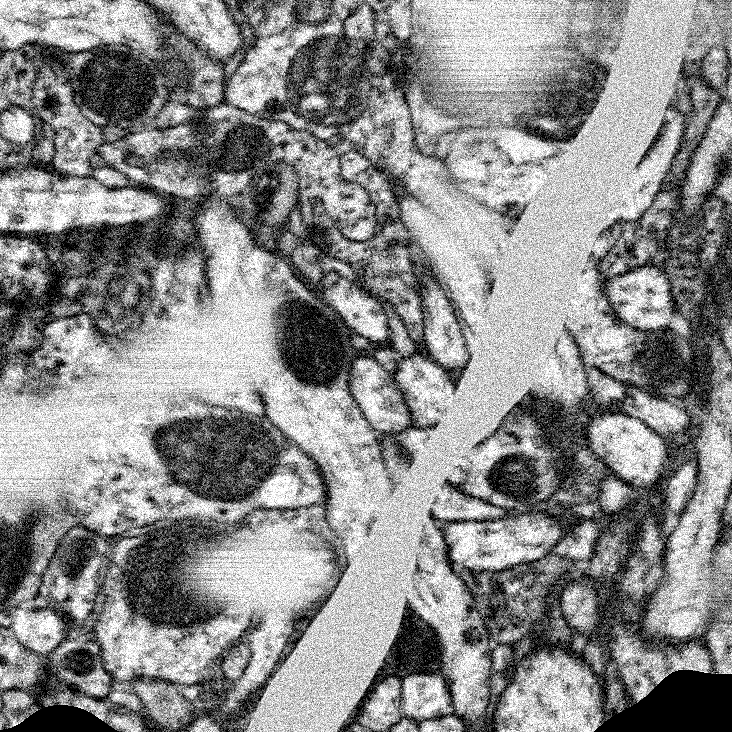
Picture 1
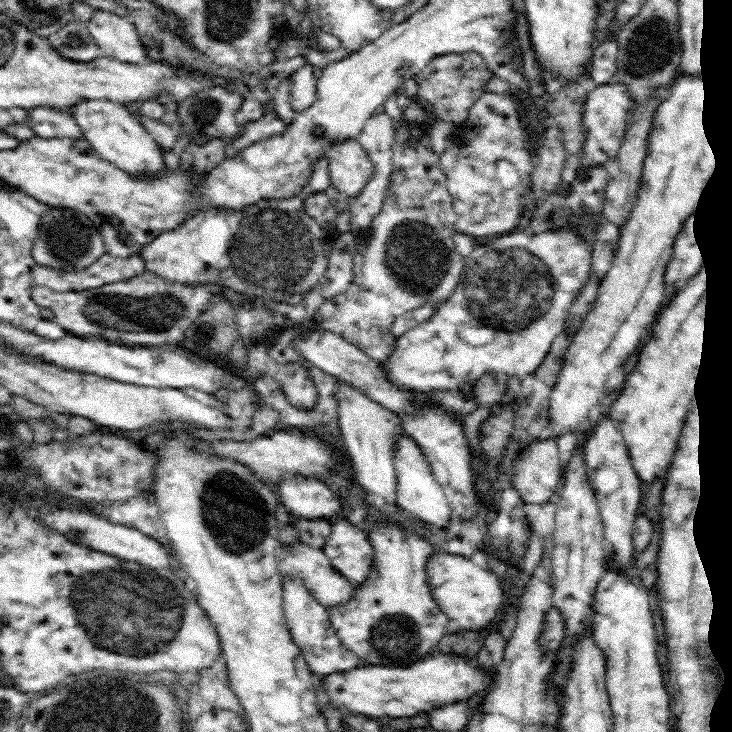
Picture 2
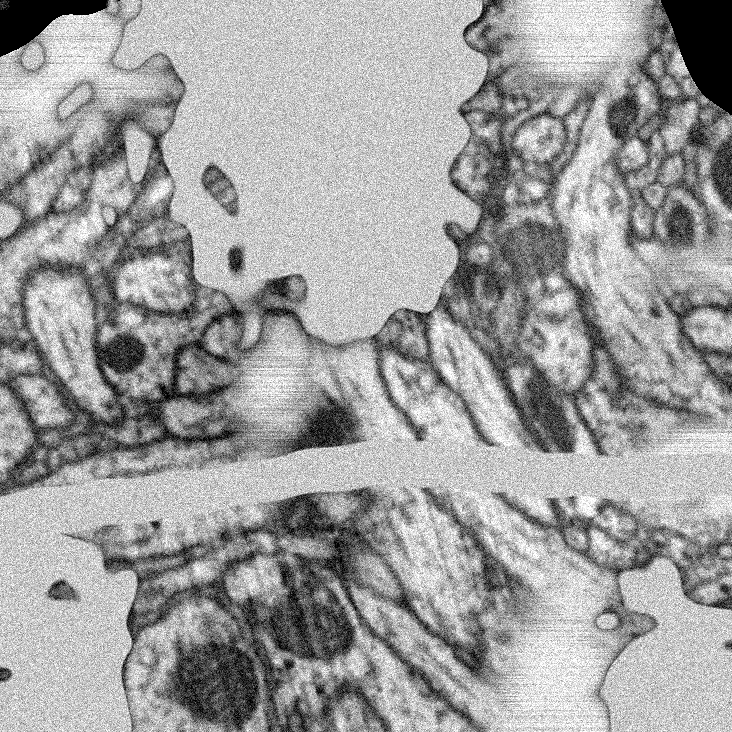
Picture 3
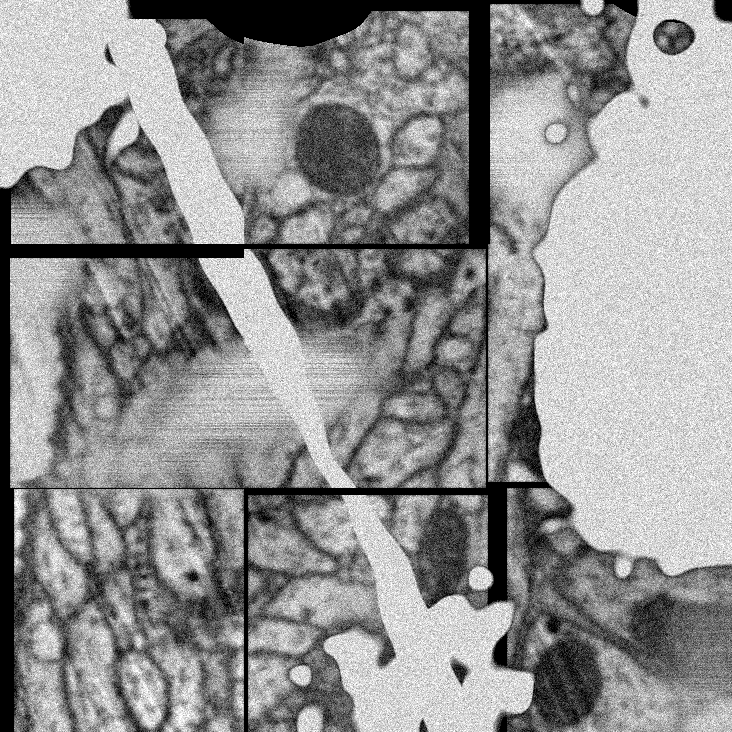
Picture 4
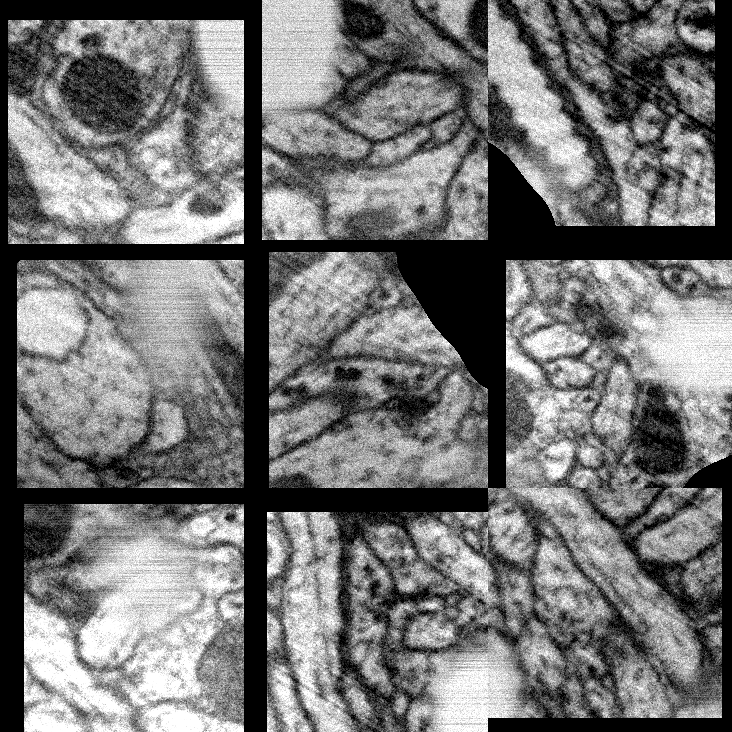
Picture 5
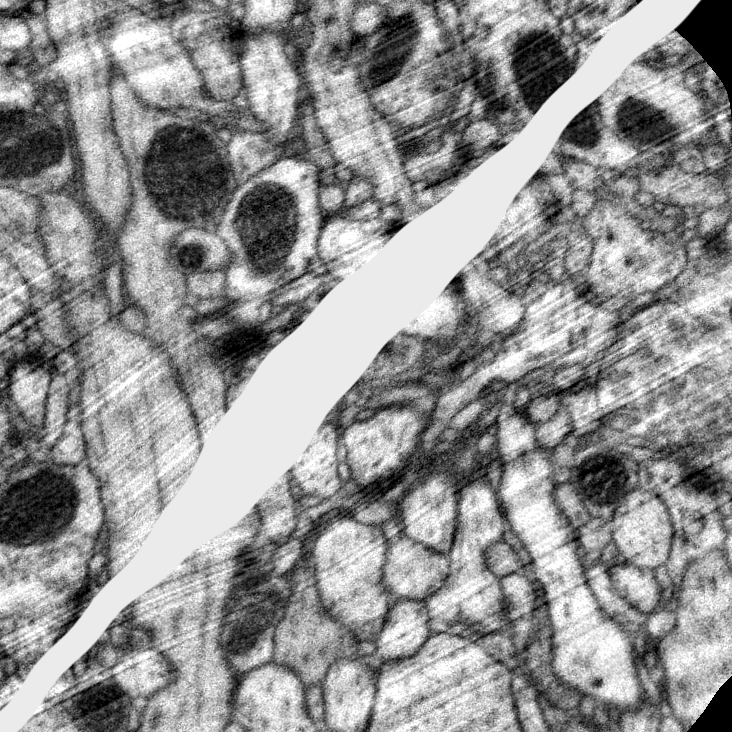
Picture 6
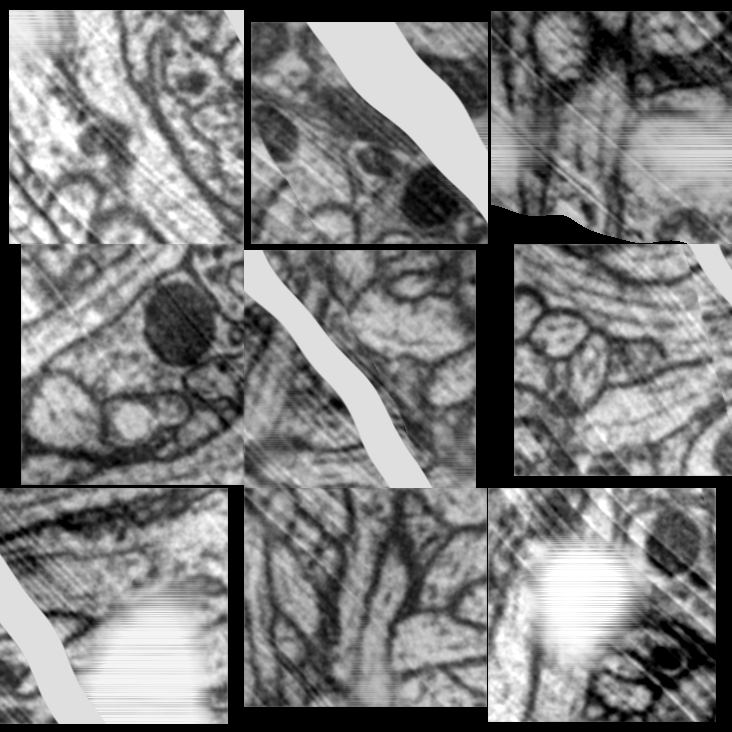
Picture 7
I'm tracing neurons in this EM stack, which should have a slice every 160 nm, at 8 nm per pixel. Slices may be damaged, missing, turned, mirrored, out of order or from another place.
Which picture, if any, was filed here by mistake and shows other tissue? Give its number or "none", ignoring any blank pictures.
6

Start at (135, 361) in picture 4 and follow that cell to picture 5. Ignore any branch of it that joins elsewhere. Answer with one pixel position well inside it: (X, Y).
(647, 120)

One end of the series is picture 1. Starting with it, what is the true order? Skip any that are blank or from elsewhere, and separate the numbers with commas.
1, 2, 3, 7, 5, 4

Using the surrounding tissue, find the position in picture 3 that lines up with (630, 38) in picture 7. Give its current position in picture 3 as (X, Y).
(86, 328)

